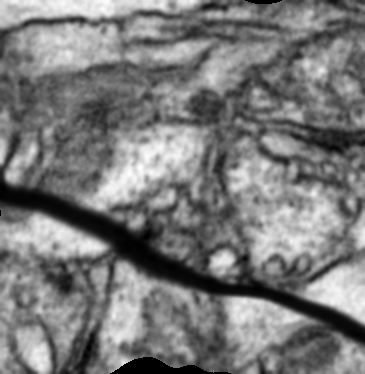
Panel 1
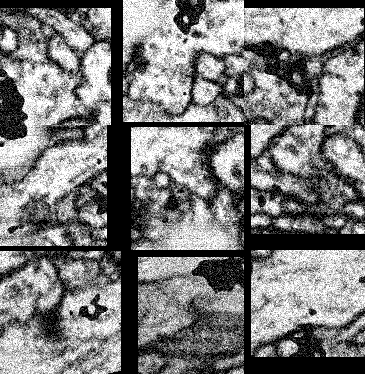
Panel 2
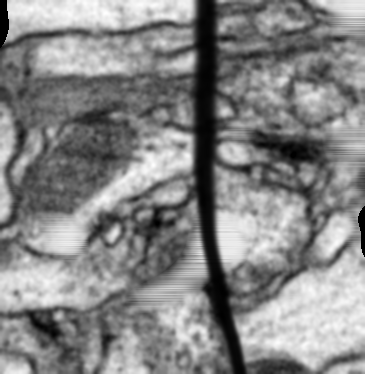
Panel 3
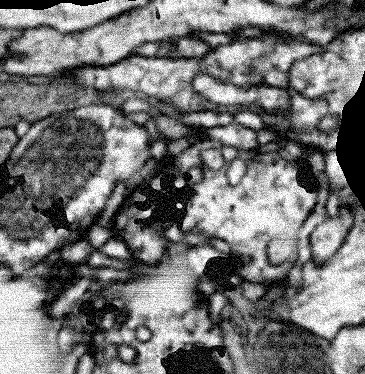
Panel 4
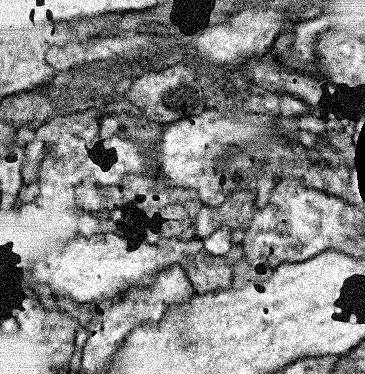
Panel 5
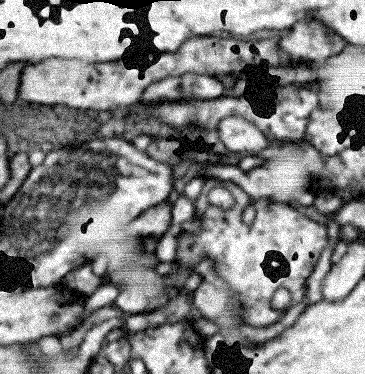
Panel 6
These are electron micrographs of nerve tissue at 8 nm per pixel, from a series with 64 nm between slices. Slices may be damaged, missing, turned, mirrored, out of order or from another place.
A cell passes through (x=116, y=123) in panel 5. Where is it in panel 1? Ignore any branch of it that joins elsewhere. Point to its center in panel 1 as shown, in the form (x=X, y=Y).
(x=146, y=110)

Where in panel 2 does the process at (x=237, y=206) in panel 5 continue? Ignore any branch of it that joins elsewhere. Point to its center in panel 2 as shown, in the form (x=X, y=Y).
(x=223, y=206)

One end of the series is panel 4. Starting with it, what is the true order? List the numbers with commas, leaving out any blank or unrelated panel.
4, 6, 3, 1, 2, 5

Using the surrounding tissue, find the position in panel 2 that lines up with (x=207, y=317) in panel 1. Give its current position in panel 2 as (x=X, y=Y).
(x=61, y=335)

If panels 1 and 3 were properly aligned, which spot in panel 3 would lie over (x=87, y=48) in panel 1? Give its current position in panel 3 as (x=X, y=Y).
(x=91, y=59)

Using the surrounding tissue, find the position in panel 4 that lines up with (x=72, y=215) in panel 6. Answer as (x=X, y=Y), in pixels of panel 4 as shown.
(x=62, y=187)

